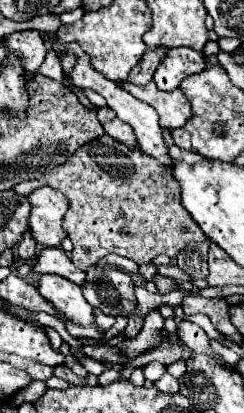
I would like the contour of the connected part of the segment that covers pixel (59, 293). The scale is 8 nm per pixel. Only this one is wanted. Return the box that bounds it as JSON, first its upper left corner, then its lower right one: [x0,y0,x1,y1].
[38,275,92,325]

